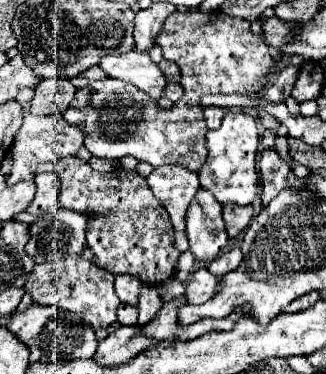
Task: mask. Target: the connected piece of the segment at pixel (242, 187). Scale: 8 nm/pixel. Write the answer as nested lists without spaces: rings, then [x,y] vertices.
[[[227,112],[221,128],[207,132],[209,156],[199,170],[199,182],[203,190],[209,190],[221,204],[233,202],[239,206],[251,204],[259,194],[259,176],[255,170],[255,156],[259,148],[257,120],[243,112]]]

